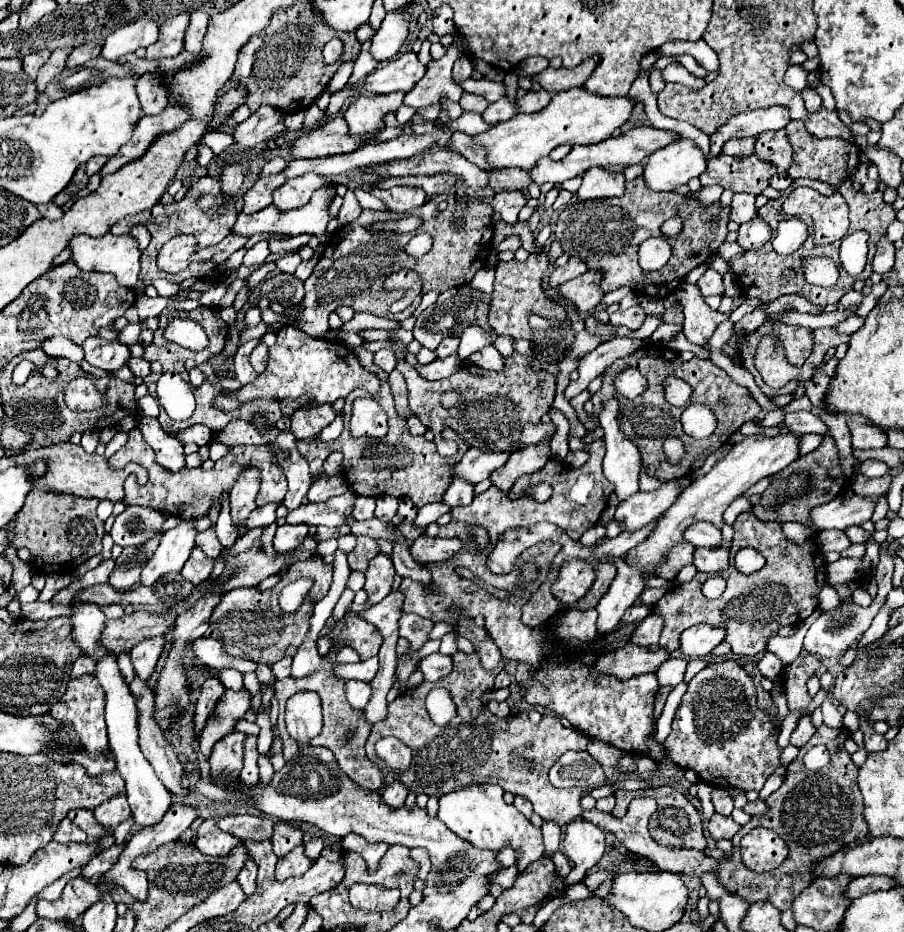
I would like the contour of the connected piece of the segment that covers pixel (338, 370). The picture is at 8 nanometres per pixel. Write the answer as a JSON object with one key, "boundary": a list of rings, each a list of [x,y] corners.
{"boundary":[[[283,327],[277,333],[277,343],[269,347],[269,363],[267,369],[255,377],[255,381],[241,385],[237,391],[227,391],[221,383],[223,381],[235,381],[235,373],[217,373],[217,375],[205,375],[205,381],[219,387],[219,395],[213,399],[213,407],[221,411],[233,411],[241,407],[243,403],[257,401],[257,399],[301,399],[307,397],[309,403],[305,405],[307,409],[319,407],[325,401],[335,401],[339,397],[347,397],[353,389],[365,389],[371,395],[381,389],[379,377],[365,367],[361,367],[357,355],[353,349],[339,341],[329,341],[329,339],[313,339],[307,333],[303,333],[297,327]]]}

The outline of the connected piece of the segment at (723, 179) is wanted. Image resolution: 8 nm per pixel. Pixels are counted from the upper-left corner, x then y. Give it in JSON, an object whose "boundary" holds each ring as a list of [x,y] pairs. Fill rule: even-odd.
{"boundary":[[[729,155],[711,157],[707,169],[699,175],[701,185],[721,185],[723,189],[731,189],[733,193],[751,193],[759,195],[769,179],[775,175],[775,167],[771,163],[759,161],[755,155],[737,159]]]}

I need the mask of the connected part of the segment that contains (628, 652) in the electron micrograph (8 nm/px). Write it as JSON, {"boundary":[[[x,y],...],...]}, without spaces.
{"boundary":[[[627,643],[611,653],[601,653],[593,665],[593,671],[625,681],[643,673],[655,673],[665,659],[669,659],[669,653],[659,645],[637,647]]]}

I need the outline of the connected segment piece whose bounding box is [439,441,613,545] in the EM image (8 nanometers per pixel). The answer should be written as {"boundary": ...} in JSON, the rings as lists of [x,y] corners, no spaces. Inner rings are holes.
{"boundary":[[[593,441],[589,447],[589,461],[579,469],[573,469],[567,463],[561,463],[557,459],[549,459],[543,469],[539,469],[531,475],[521,475],[515,481],[515,485],[511,487],[511,491],[501,491],[495,485],[491,485],[485,493],[475,495],[471,505],[451,509],[453,519],[449,525],[441,527],[439,537],[459,537],[463,525],[475,523],[475,525],[485,525],[487,531],[491,531],[491,545],[497,545],[499,535],[507,529],[527,527],[527,525],[535,525],[539,521],[549,521],[549,523],[561,525],[561,529],[571,539],[577,541],[589,527],[593,527],[599,521],[601,511],[607,507],[607,499],[613,493],[613,485],[605,479],[605,475],[601,471],[601,455],[605,455],[605,443]],[[543,481],[553,487],[553,495],[547,501],[539,503],[527,491]]]}

